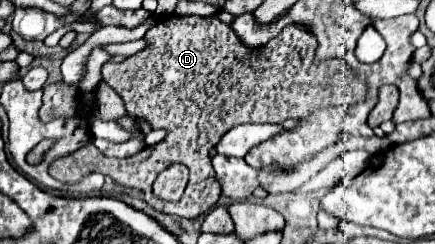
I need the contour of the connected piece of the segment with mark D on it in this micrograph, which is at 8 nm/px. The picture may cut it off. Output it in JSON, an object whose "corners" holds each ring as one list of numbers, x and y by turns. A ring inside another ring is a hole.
{"corners":[[162,16,144,36,146,48,126,58,124,62,106,62,102,66,102,78,120,94,126,104,128,116,142,118,150,124,152,130,166,130,166,138,154,146,146,146,138,154,130,158,108,158,90,142,84,148,60,156,50,164,50,174,60,182,78,182,84,174,96,170,106,176,112,176,118,184,140,188,144,192,144,200,162,210,166,214,178,214,184,218,196,218,200,214,210,212,221,195,221,186,215,178,210,150,220,142,220,138,234,126,245,123,277,123,281,124,288,118,304,120,320,108,350,104,364,96,364,86,358,88,352,70,346,68,342,60,322,60,316,62,318,40,316,34,302,24,288,24,284,30,266,42,262,48,246,48,240,38,234,34,230,24,224,24,216,16],[172,162,182,162,190,170,190,180,184,194,178,202,166,202,152,194,152,184,160,170,164,170]]}

